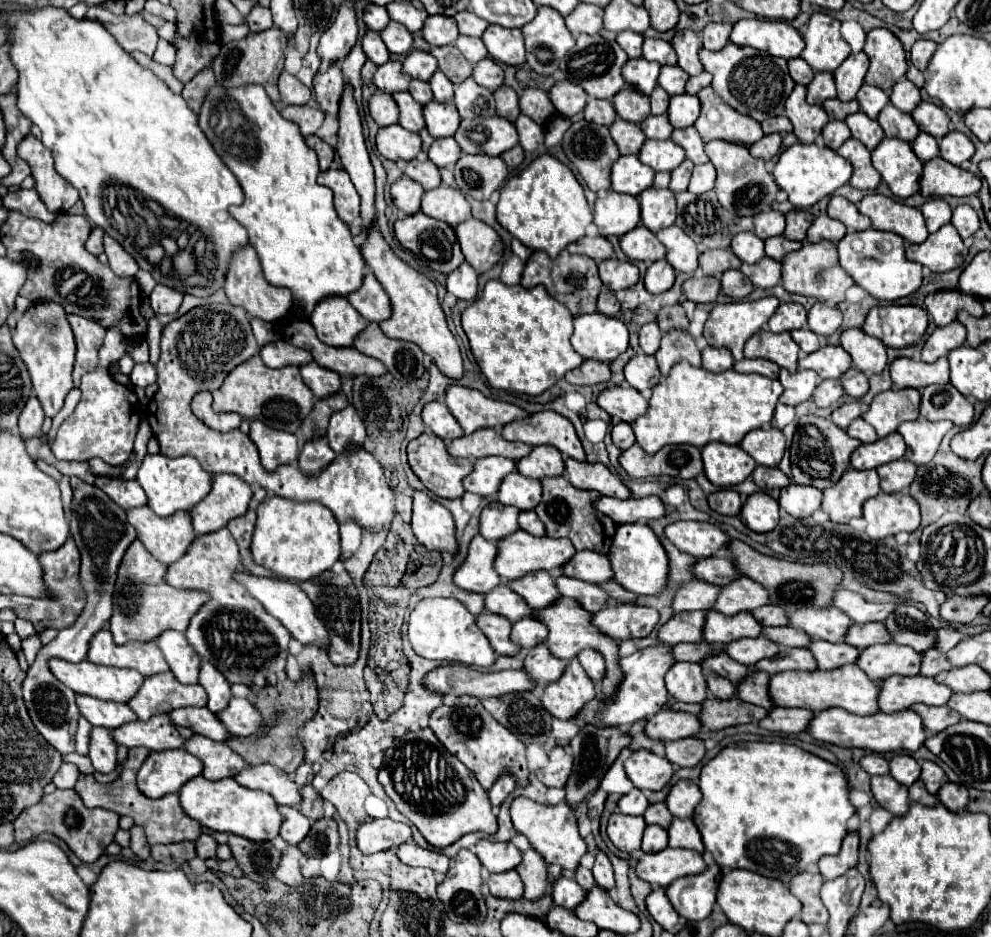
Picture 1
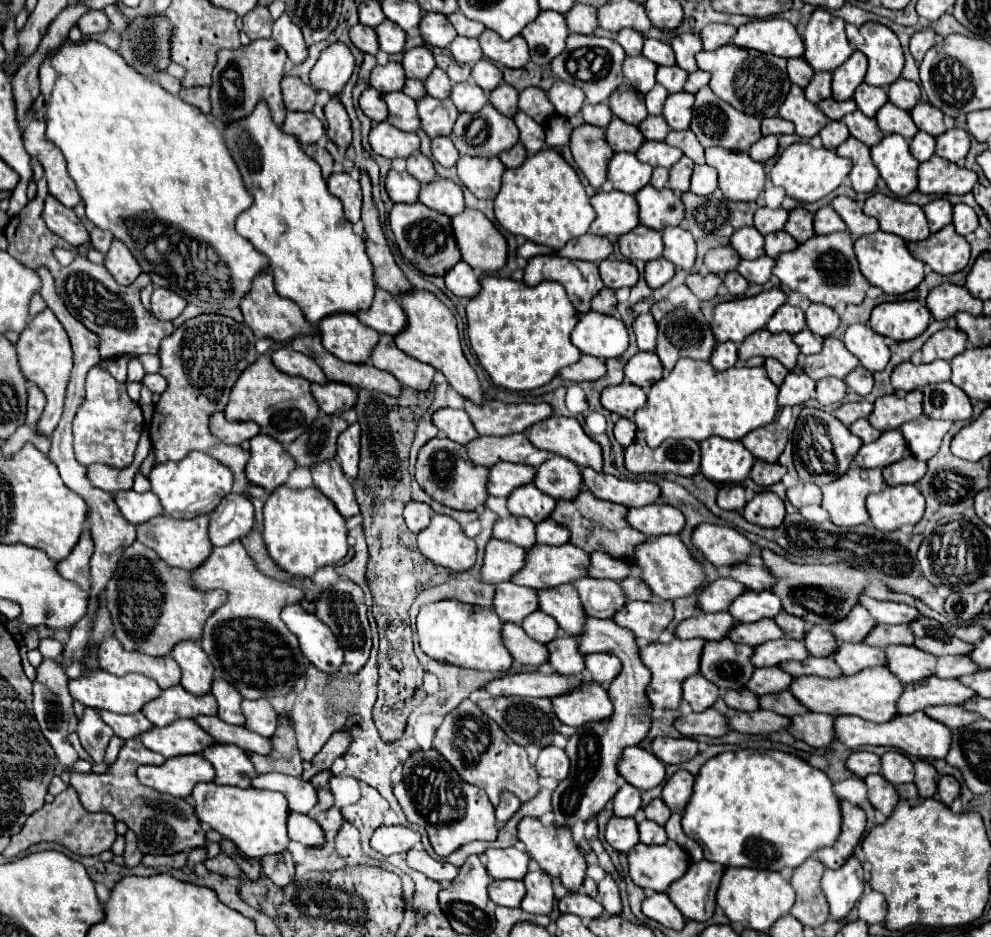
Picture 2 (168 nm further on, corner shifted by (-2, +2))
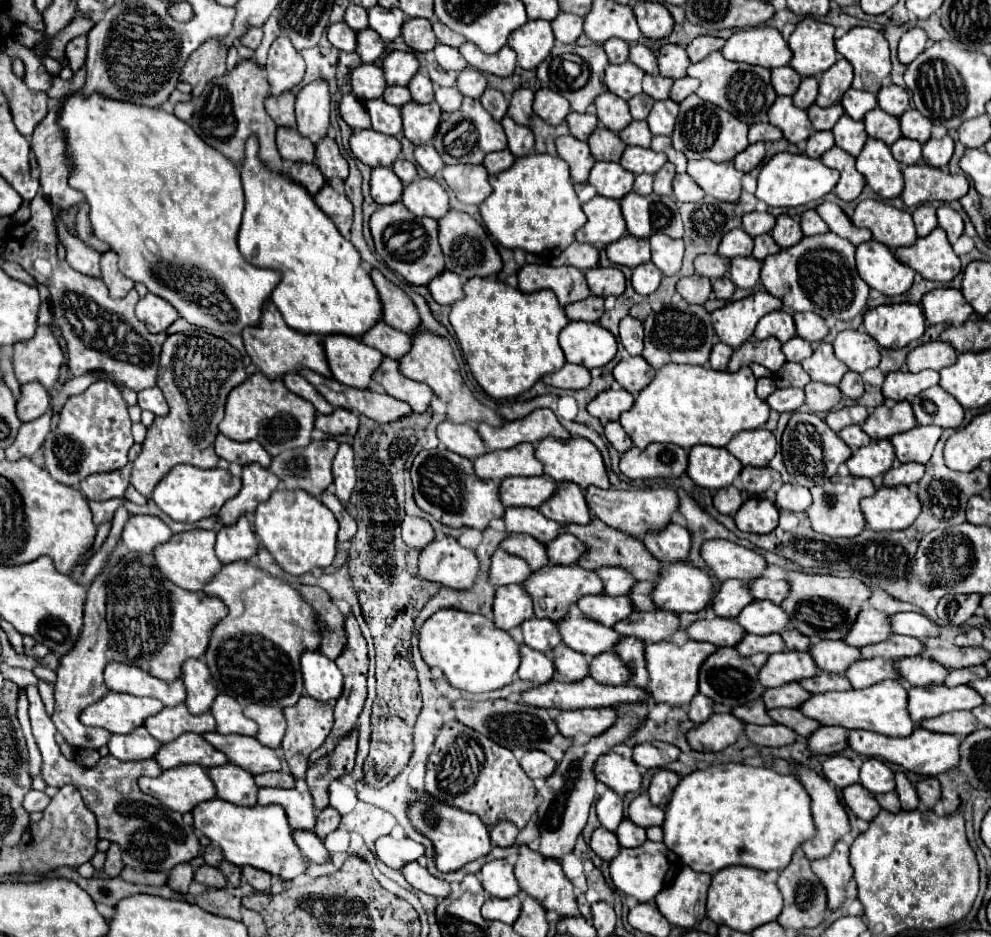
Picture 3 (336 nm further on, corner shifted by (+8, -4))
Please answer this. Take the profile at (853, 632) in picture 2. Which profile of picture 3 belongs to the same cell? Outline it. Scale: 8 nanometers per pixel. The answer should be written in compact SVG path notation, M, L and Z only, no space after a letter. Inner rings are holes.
M862 609L856 617L856 623L848 631L848 635L842 639L850 647L864 647L870 643L878 643L882 639L888 639L892 635L888 615L876 609Z

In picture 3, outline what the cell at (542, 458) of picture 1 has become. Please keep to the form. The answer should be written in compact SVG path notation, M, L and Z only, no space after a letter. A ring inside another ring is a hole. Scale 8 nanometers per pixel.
M562 481L558 483L554 495L546 499L538 511L558 523L588 523L590 511L584 501L584 493L576 483Z

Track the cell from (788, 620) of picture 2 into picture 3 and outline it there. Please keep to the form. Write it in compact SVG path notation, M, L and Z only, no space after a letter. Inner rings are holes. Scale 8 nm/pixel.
M784 629L780 633L780 637L782 637L786 649L802 649L802 651L808 651L808 647L812 643L808 637L804 637L800 631L794 631L794 629Z

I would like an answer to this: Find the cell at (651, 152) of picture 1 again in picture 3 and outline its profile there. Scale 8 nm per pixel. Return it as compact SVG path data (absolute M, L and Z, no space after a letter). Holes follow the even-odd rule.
M626 147L620 165L628 171L632 171L634 175L638 173L656 173L664 163L666 163L666 155L656 153L652 149L644 149L644 147Z

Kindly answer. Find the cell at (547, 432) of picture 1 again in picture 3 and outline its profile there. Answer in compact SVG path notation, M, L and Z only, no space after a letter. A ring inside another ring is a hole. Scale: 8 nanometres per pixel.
M546 437L540 443L536 443L534 455L542 461L544 473L548 477L552 477L554 481L558 481L558 483L560 481L572 481L572 483L580 485L582 489L586 489L588 485L596 485L600 489L608 489L608 475L606 475L604 463L602 463L602 455L584 437L568 437L568 439Z

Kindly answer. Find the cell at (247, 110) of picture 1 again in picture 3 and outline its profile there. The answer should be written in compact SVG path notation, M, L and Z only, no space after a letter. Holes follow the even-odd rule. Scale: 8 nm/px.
M250 135L250 139L246 141L240 175L246 197L246 209L238 231L238 247L248 263L280 273L280 283L272 291L270 299L282 313L284 321L302 333L342 333L360 337L364 331L368 331L380 319L382 305L376 287L370 279L370 273L362 267L360 255L354 249L354 245L348 239L344 239L342 233L336 231L334 223L326 217L326 213L322 213L322 209L314 203L314 197L308 195L308 191L300 187L300 183L290 181L290 177L280 171L268 169L258 159L258 139L254 135Z

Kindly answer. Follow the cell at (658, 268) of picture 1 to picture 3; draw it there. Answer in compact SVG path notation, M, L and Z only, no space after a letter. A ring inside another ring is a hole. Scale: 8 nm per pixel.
M644 263L644 265L638 265L634 269L632 287L640 295L650 295L658 289L660 279L662 279L662 273L658 271L658 267L654 263Z

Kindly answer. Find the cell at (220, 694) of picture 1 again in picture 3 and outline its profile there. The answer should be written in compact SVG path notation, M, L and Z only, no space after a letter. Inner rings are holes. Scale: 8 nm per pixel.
M220 693L214 699L210 711L212 711L214 719L216 719L216 731L218 733L224 733L224 735L228 735L228 733L254 735L256 733L256 723L252 723L250 719L246 719L242 715L242 707L230 695Z

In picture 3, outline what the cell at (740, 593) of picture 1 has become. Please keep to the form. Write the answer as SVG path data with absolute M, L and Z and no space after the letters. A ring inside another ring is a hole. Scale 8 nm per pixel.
M752 601L740 611L736 621L746 629L746 633L754 633L754 635L780 633L790 625L786 613L778 605L768 601Z

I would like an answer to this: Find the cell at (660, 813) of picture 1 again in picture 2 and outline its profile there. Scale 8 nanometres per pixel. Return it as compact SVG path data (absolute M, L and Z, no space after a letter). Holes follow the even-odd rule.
M652 799L652 801L644 807L644 815L646 815L646 819L652 819L652 821L656 821L658 825L664 825L664 823L670 819L672 811L664 805L662 799Z

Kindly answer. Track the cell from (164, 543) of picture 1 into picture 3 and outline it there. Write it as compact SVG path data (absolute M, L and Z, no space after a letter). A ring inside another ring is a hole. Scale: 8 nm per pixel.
M192 529L184 533L174 533L170 541L160 543L154 547L154 559L158 569L166 579L170 579L174 585L188 589L188 591L200 591L208 579L212 579L222 567L218 557L214 555L214 533L206 529Z

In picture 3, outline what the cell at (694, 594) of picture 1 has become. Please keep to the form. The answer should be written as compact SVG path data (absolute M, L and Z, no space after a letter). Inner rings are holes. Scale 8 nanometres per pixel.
M728 579L720 585L718 593L712 599L712 609L718 617L736 617L746 603L752 603L750 591L746 591L746 583L740 579Z

